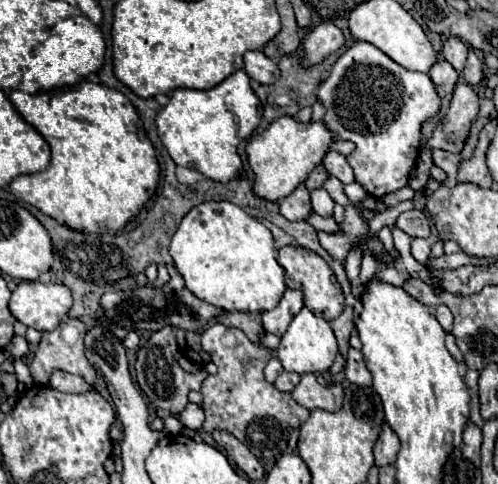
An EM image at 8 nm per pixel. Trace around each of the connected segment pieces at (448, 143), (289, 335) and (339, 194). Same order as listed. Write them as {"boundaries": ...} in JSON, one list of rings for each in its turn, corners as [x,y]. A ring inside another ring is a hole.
{"boundaries":[[[[460,81],[452,95],[446,117],[440,121],[434,135],[430,137],[430,147],[460,153],[470,135],[470,125],[478,117],[478,111],[480,111],[480,97],[468,83]]],[[[302,307],[302,311],[292,319],[288,331],[282,335],[282,341],[276,353],[286,371],[324,373],[332,367],[334,357],[338,353],[338,345],[336,345],[336,337],[330,323],[324,317],[314,315],[308,307]]],[[[330,177],[326,183],[324,183],[324,189],[330,193],[330,197],[336,201],[336,203],[340,203],[342,207],[350,207],[352,205],[352,201],[346,197],[346,193],[344,193],[344,185],[340,183],[340,179],[336,179],[336,177]]]]}

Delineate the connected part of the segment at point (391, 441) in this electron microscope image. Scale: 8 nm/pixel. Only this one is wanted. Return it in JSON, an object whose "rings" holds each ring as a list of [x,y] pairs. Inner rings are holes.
{"rings":[[[384,421],[382,431],[380,431],[380,437],[378,437],[376,445],[374,445],[374,459],[376,459],[376,465],[382,467],[382,465],[394,463],[398,449],[400,449],[400,439],[398,439],[398,435],[392,431],[392,427]]]}

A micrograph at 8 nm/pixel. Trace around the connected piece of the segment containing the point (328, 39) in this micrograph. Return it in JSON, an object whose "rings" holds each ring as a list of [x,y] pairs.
{"rings":[[[324,21],[320,25],[310,27],[306,39],[304,39],[304,65],[318,65],[322,63],[330,53],[338,51],[344,45],[342,31],[332,23]]]}

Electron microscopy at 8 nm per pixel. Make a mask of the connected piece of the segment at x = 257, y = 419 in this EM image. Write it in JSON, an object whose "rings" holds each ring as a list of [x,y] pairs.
{"rings":[[[216,323],[204,331],[202,347],[210,353],[218,367],[216,375],[202,381],[202,409],[206,413],[204,431],[230,431],[236,439],[248,445],[258,459],[280,457],[288,447],[290,431],[300,427],[308,419],[310,411],[298,405],[290,393],[276,391],[276,387],[264,379],[264,367],[272,359],[272,353],[264,345],[250,343],[244,331],[222,323]]]}

